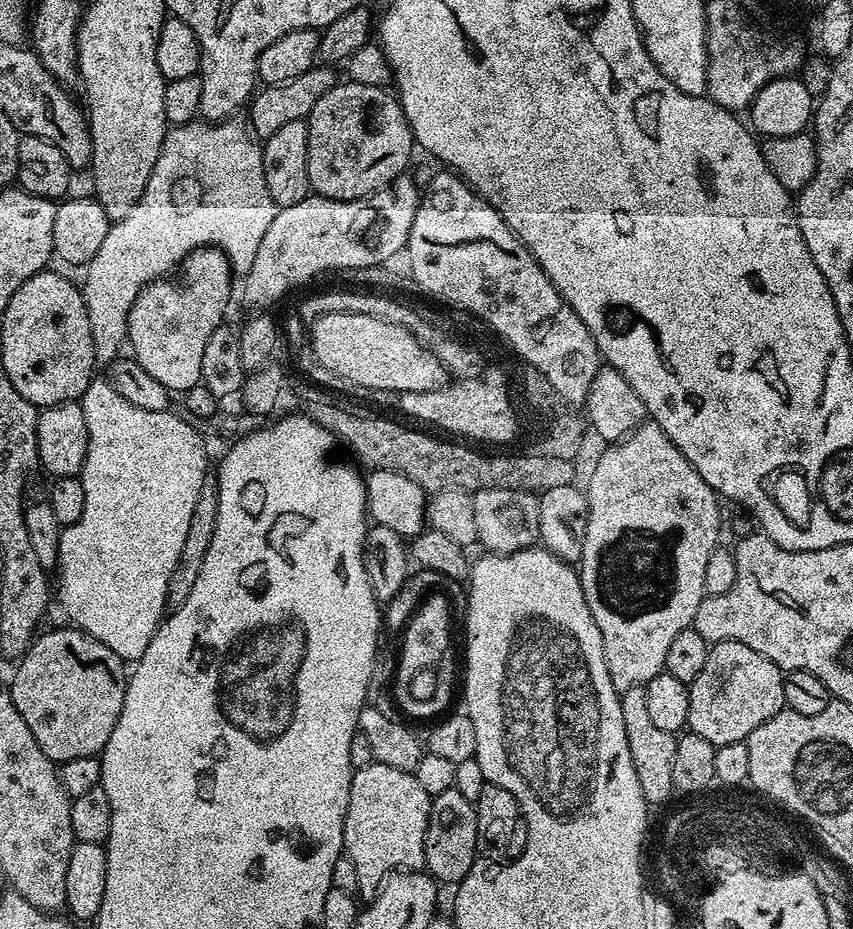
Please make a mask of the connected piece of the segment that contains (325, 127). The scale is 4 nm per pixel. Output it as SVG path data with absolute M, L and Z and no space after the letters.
M352 81L338 82L314 104L308 122L307 176L315 195L358 200L395 183L407 168L414 141L393 93Z

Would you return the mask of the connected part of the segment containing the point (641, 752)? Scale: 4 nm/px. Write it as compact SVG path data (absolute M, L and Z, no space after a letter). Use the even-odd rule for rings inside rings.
M639 684L626 690L620 697L622 722L626 722L626 747L632 759L632 772L638 774L642 794L650 806L664 804L674 796L674 750L677 737L659 728L650 719L650 705L646 703L646 690Z

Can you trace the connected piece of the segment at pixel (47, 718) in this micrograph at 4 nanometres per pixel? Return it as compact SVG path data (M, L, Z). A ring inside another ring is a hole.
M75 626L67 627L56 628L53 632L41 631L20 657L15 665L16 673L10 679L12 701L14 706L18 706L18 714L22 714L22 722L30 726L34 742L42 746L42 754L46 754L46 758L53 762L99 757L106 742L110 742L110 734L114 734L114 726L122 714L126 687L125 661L120 660L118 654L110 650L110 646L102 646L102 642Z

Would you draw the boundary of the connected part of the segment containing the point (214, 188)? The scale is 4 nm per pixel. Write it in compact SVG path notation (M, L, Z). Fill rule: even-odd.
M193 122L191 124L169 127L164 134L164 145L158 154L158 162L154 162L154 170L150 174L150 182L146 182L146 190L142 190L142 198L138 198L134 210L130 210L130 214L126 214L126 218L115 221L109 227L102 246L98 246L98 254L94 254L94 258L83 269L84 284L82 283L82 291L84 293L84 305L86 306L86 314L90 318L90 334L94 343L96 343L96 355L101 361L111 362L117 359L120 352L118 351L120 343L123 345L128 339L128 315L144 285L167 277L169 275L168 271L172 267L173 271L177 266L183 264L185 258L192 253L194 248L203 248L205 246L222 248L225 254L228 255L229 262L232 263L233 273L236 274L246 274L250 270L250 266L254 266L254 258L258 255L258 246L261 245L262 238L266 235L266 230L270 230L270 222L274 222L278 209L275 202L270 198L270 190L266 190L264 154L261 145L253 139L249 129L243 123L241 123L242 125L232 123Z

